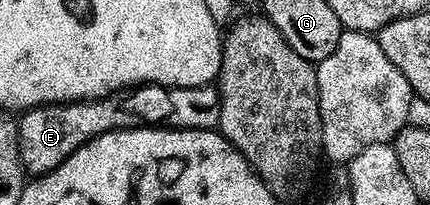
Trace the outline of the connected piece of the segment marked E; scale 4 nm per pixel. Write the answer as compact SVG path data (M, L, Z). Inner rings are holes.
M144 83L113 91L99 99L79 99L77 103L46 103L21 112L18 119L18 148L23 172L37 177L55 171L80 145L109 131L137 127L176 127L209 131L220 121L220 97L217 86L162 87Z

